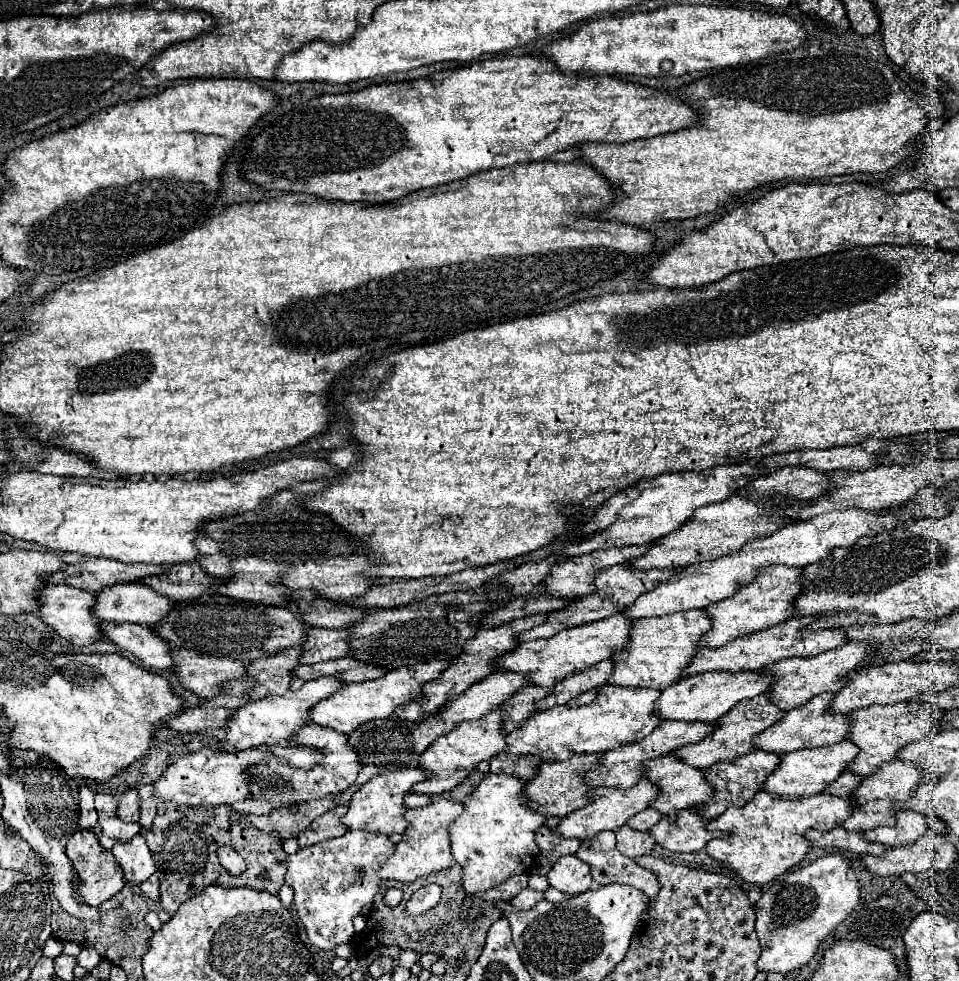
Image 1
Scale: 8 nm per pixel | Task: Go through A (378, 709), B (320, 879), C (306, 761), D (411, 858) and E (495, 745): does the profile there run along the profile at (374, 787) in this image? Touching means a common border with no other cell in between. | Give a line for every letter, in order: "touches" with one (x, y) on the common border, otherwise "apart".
A: apart
B: touches (368, 831)
C: apart
D: touches (406, 821)
E: touches (421, 780)

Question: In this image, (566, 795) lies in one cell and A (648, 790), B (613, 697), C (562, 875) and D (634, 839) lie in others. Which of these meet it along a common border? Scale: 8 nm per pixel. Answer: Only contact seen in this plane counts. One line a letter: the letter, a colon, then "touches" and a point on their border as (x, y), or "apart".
A: touches (581, 807)
B: touches (570, 756)
C: apart
D: apart

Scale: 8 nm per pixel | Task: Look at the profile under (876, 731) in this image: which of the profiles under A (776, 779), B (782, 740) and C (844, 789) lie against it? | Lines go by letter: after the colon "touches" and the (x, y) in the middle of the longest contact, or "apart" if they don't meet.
A: touches (855, 755)
B: touches (849, 727)
C: touches (854, 773)

